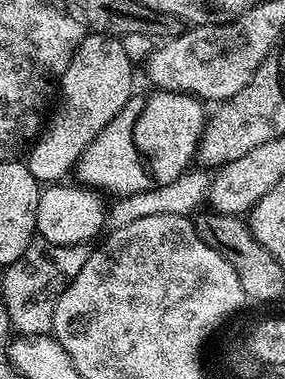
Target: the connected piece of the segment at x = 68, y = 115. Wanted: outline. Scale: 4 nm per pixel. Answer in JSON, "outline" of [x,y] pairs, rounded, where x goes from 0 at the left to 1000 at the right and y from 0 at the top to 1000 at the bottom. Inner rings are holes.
{"outline":[[[330,87],[295,100],[256,140],[256,161],[242,161],[200,232],[200,280],[172,322],[88,409],[102,456],[116,456],[140,488],[193,488],[232,475],[221,470],[253,454],[284,404],[326,375],[340,351],[354,351],[354,340],[368,340],[368,330],[425,298],[467,248],[460,182],[467,166],[439,145],[414,100]]]}

